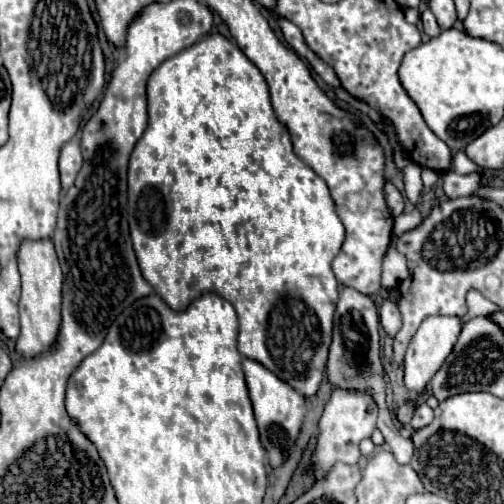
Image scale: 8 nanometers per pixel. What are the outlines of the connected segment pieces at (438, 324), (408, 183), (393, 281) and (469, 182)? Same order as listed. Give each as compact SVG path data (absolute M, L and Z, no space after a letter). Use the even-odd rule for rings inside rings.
M432 315L428 319L422 321L420 329L416 331L416 335L412 337L406 357L404 357L404 383L408 389L422 393L426 383L434 377L434 373L442 367L444 359L450 355L458 335L462 331L462 321L456 315Z
M410 162L403 170L404 189L407 198L412 204L418 204L423 183L421 179L422 167Z
M390 247L384 255L384 265L382 265L382 289L398 287L404 277L408 277L406 257L398 253L394 247Z
M448 171L444 175L444 193L450 197L450 199L456 199L456 197L464 197L464 195L474 195L476 189L478 189L478 181L480 181L480 175L478 173L472 173L472 175L456 175L454 171Z

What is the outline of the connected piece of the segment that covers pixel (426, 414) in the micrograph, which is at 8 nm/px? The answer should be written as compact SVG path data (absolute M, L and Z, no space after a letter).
M420 403L420 405L416 405L416 409L414 409L410 427L414 427L414 431L416 431L416 429L422 429L422 427L430 425L432 419L434 419L434 411L432 411L426 403Z

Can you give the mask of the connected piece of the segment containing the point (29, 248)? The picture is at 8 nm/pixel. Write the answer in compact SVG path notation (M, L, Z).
M24 239L18 249L18 269L22 277L22 299L20 299L22 333L16 341L16 351L22 353L24 357L32 357L54 345L60 327L62 269L52 239L38 239L38 241Z

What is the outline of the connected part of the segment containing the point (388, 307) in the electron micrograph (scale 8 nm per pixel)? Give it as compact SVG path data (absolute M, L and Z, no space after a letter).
M386 299L382 303L382 307L380 307L380 325L384 327L384 331L386 331L388 337L392 337L392 339L396 337L396 333L402 327L402 317L400 317L400 311L398 311L396 301Z

